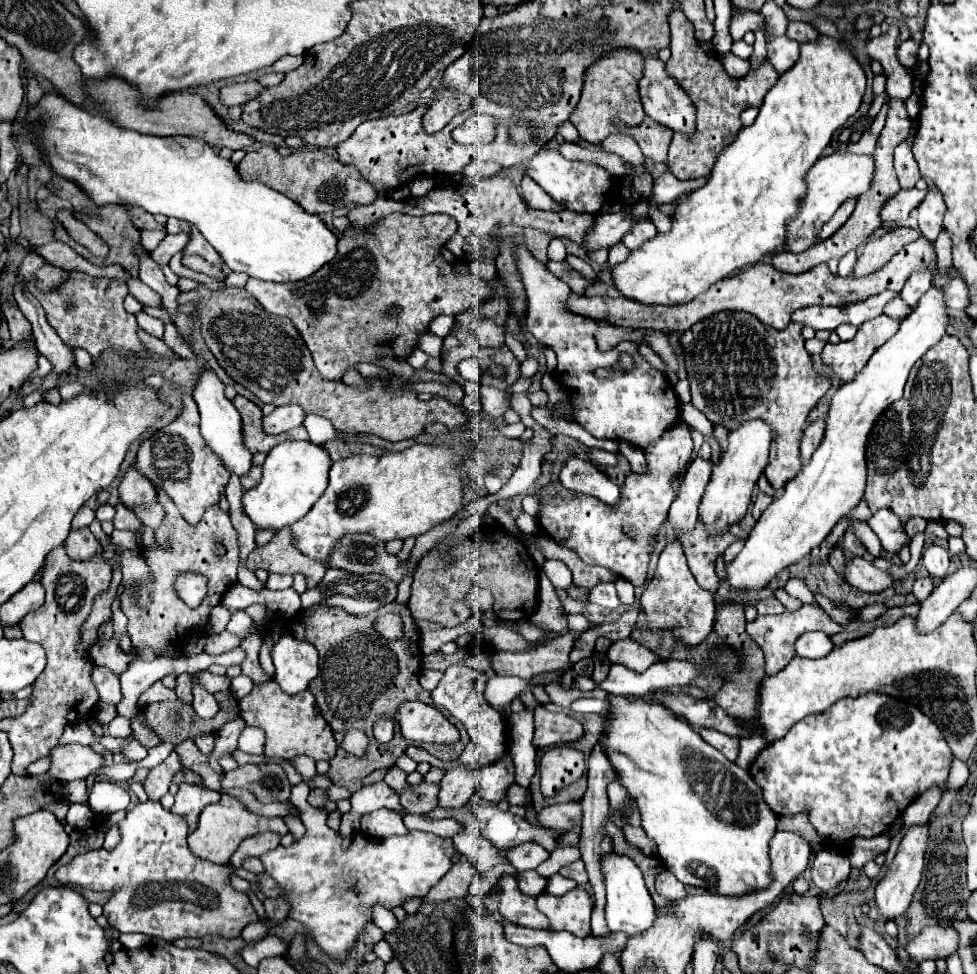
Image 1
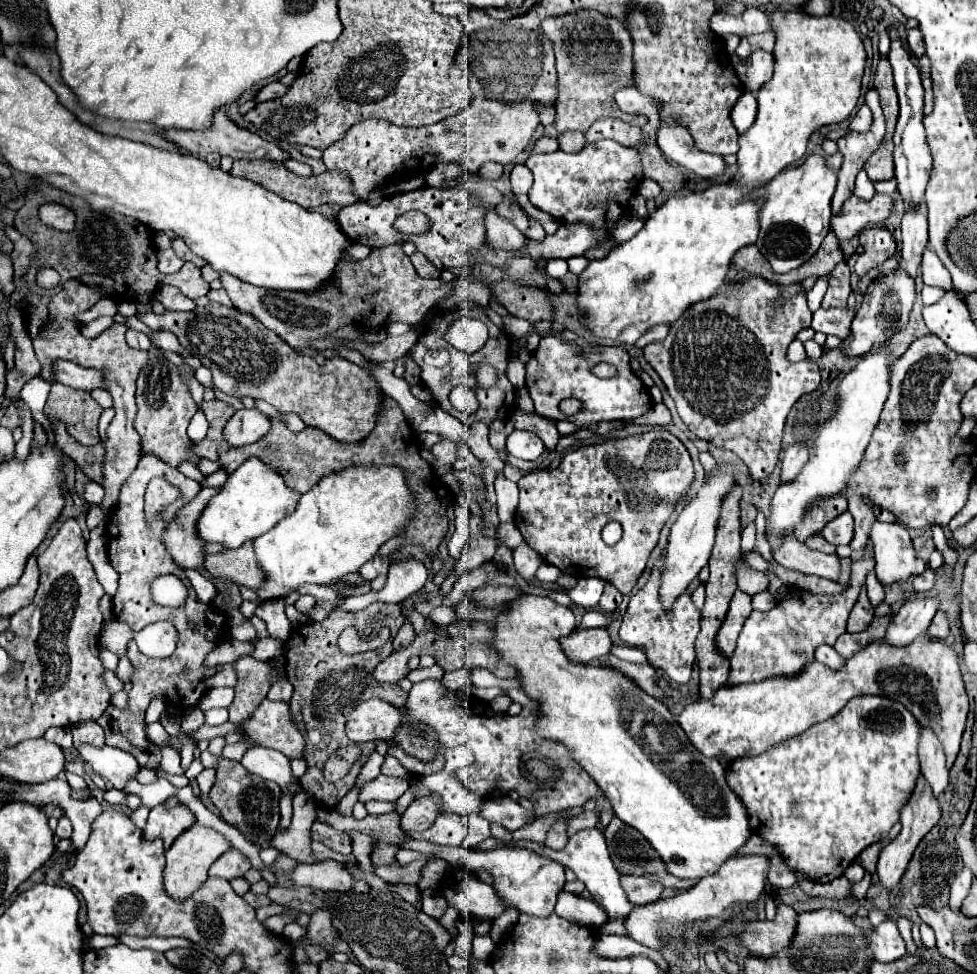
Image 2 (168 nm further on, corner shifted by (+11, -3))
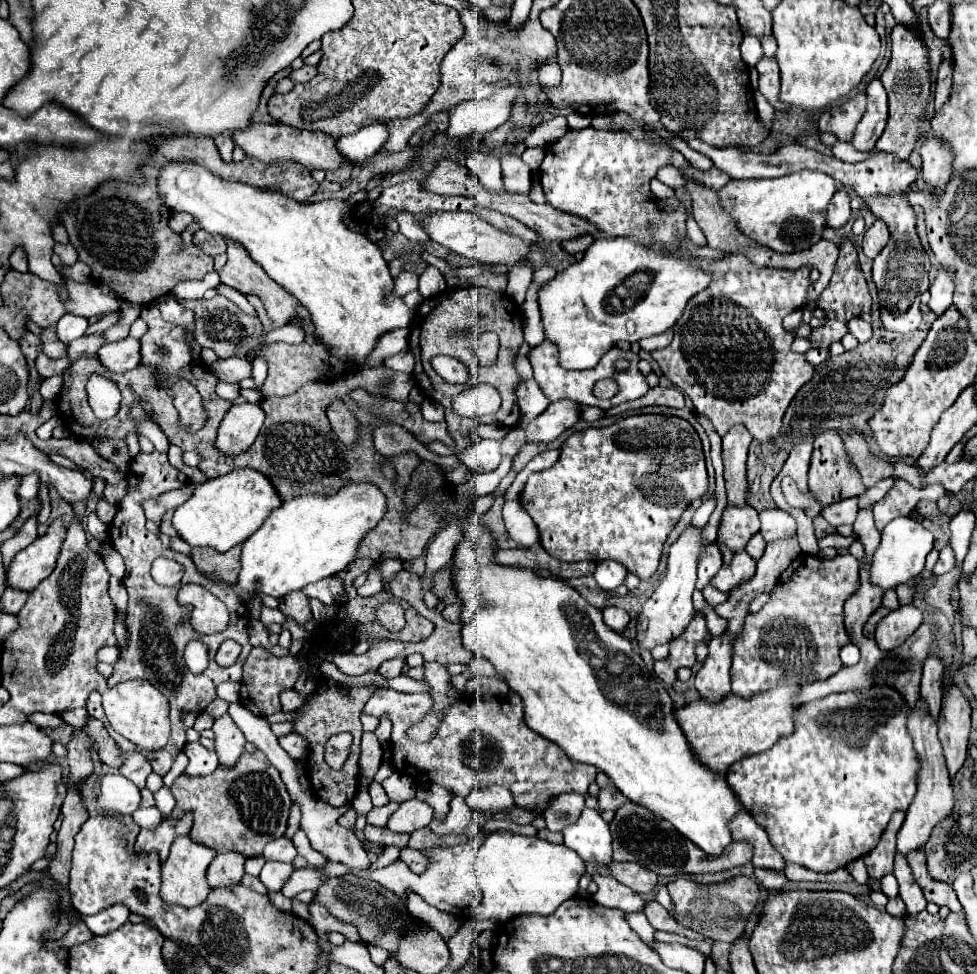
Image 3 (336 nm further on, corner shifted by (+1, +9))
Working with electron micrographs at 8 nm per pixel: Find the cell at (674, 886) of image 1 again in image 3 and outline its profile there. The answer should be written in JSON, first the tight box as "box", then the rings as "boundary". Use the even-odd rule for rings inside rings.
{"box":[611,863,659,893],"boundary":[[[613,863],[611,875],[619,883],[633,889],[635,893],[651,893],[659,883],[657,873],[651,873],[649,869],[637,865],[637,863]]]}

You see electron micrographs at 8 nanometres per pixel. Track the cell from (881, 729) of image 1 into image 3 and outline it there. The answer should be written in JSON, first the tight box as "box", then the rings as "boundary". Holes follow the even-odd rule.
{"box":[727,685,919,873],"boundary":[[[873,685],[869,689],[859,689],[859,691],[847,691],[847,693],[833,693],[825,699],[819,701],[811,701],[805,703],[795,719],[795,733],[789,737],[781,737],[779,743],[775,743],[769,751],[763,751],[759,755],[751,755],[745,757],[743,761],[737,761],[735,765],[731,765],[727,769],[727,783],[729,787],[735,791],[735,795],[739,797],[739,801],[743,803],[743,807],[755,817],[755,821],[767,831],[773,847],[785,857],[785,861],[789,863],[797,863],[801,867],[807,867],[815,873],[831,873],[839,867],[845,867],[847,863],[859,859],[861,855],[869,853],[877,843],[881,833],[885,831],[891,815],[895,811],[907,811],[907,807],[911,805],[915,791],[917,791],[917,773],[919,773],[919,757],[913,749],[913,739],[907,731],[907,717],[911,713],[911,707],[907,705],[905,697],[901,697],[901,693],[891,687],[891,685]]]}

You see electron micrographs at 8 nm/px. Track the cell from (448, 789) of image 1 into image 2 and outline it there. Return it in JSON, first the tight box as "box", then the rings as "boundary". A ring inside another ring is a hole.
{"box":[401,797,441,831],"boundary":[[[433,797],[415,799],[405,813],[401,815],[401,829],[403,831],[425,831],[437,819],[441,809],[437,809],[437,801]]]}

